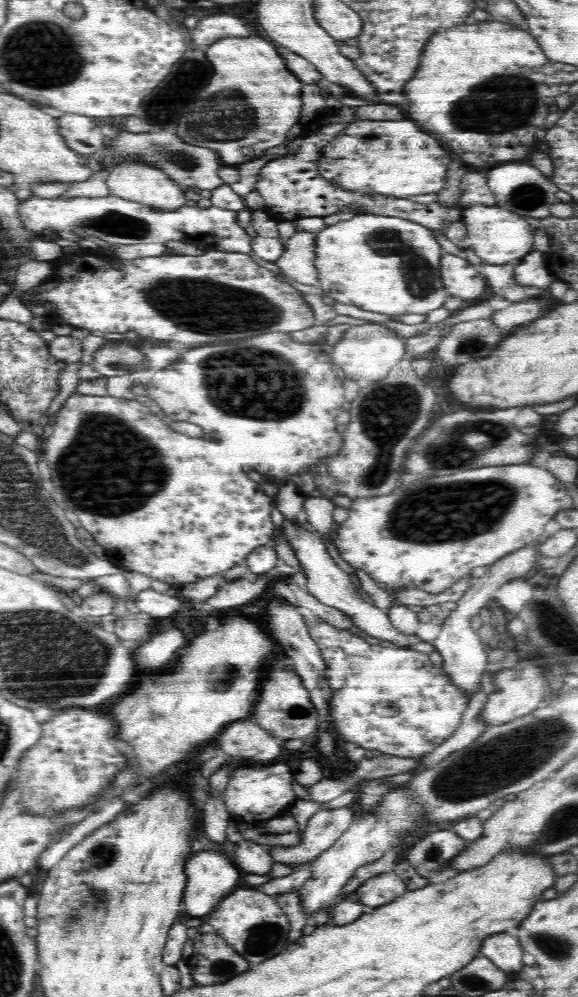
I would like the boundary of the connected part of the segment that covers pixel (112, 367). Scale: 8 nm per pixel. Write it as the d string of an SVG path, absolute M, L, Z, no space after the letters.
M103 344L93 354L92 367L102 377L122 376L136 372L135 368L143 368L145 358L138 348L128 344Z

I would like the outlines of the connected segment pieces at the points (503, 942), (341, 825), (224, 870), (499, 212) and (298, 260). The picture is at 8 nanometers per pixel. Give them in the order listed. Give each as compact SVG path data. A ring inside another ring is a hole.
M496 934L484 940L482 944L482 954L502 970L520 970L522 964L522 954L524 950L520 948L518 940L510 934Z
M348 805L317 811L309 818L301 843L292 848L274 847L269 853L273 861L294 865L298 870L302 866L308 866L322 852L328 850L353 820L354 810Z
M207 849L190 852L185 864L185 873L188 880L183 895L182 909L186 918L209 915L224 896L230 896L234 892L234 884L238 886L240 874L243 874L225 855Z
M474 204L463 210L462 221L466 224L467 246L482 258L484 263L506 265L516 264L532 252L534 228L528 224L524 217L508 212L498 205Z
M296 232L288 237L288 246L284 254L275 262L276 266L294 282L310 286L319 284L318 270L314 262L315 234L316 232Z

